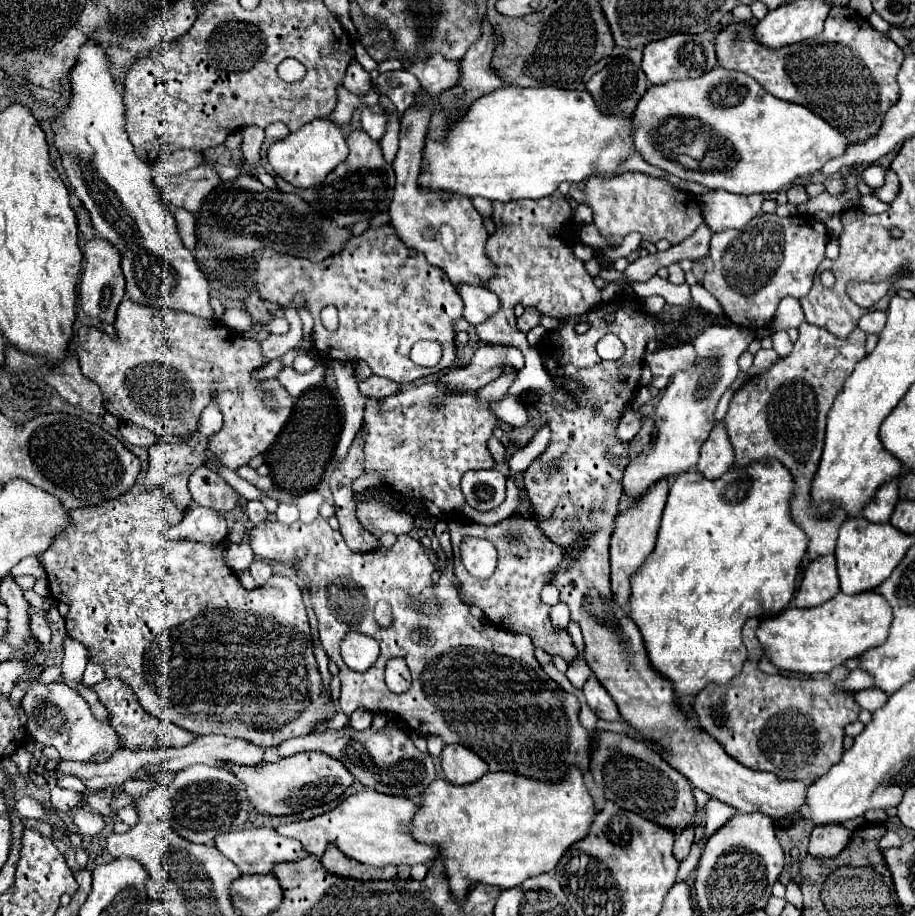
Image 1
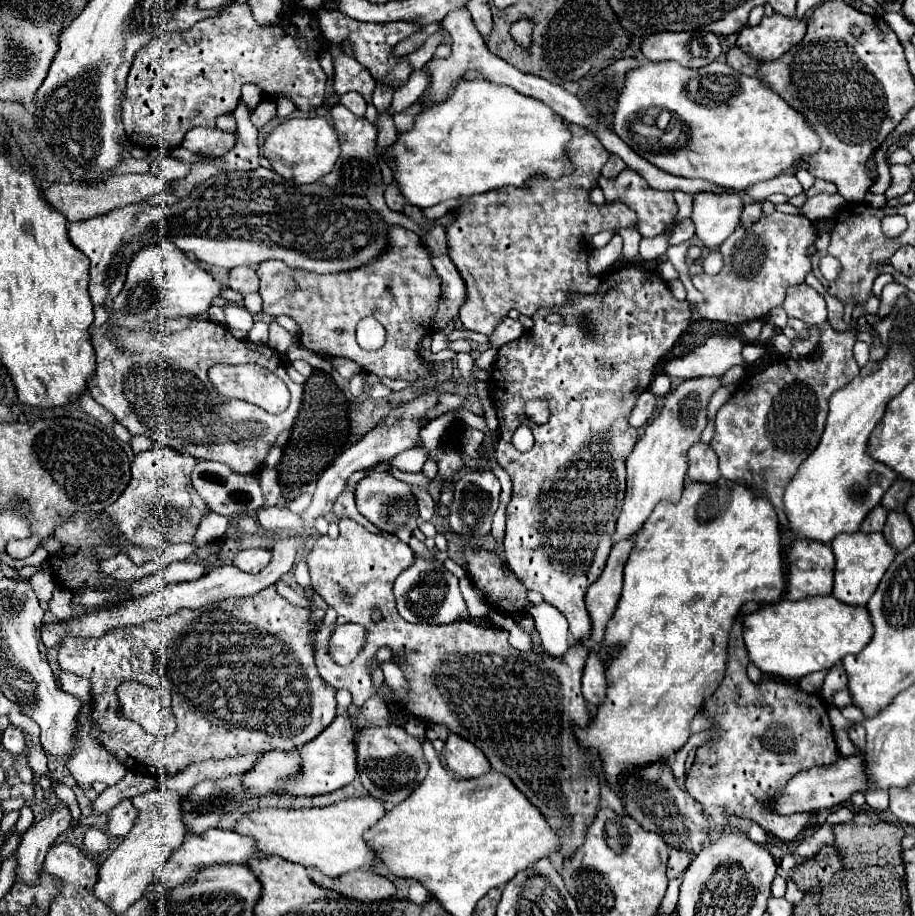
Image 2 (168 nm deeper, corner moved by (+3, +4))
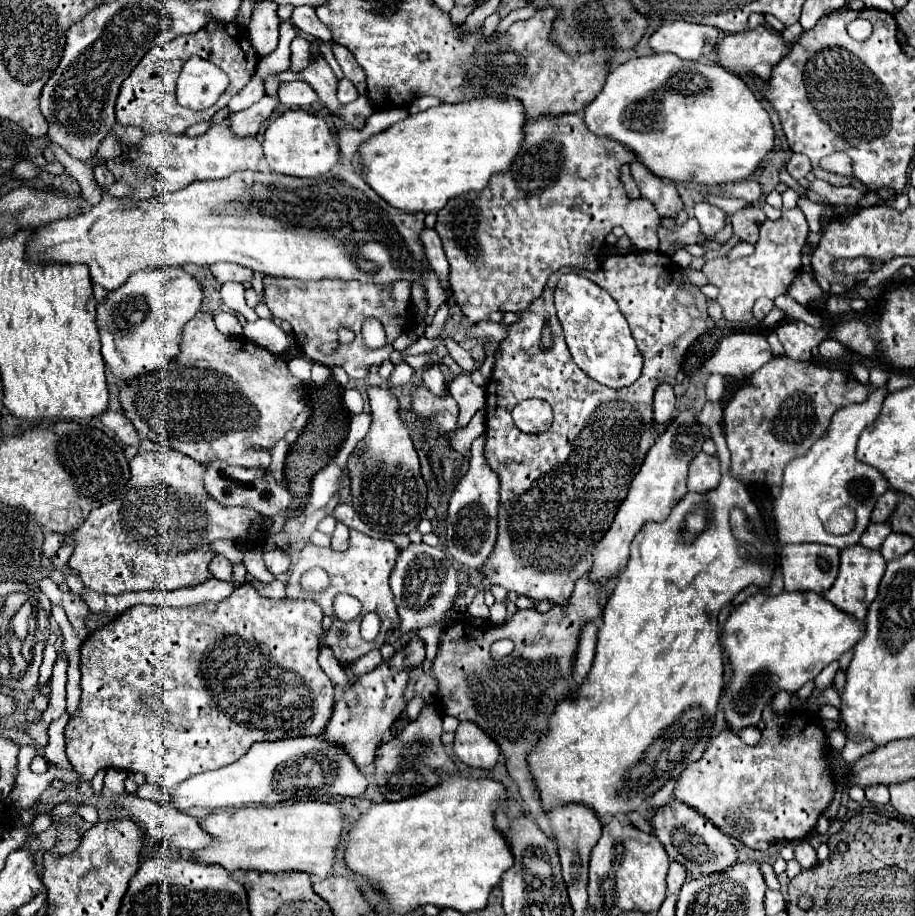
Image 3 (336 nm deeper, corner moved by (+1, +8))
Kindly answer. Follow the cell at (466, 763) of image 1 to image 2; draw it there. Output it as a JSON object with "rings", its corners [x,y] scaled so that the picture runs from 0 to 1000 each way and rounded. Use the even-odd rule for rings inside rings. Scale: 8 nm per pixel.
{"rings":[[[495,800],[486,809],[484,824],[486,824],[489,837],[506,850],[515,850],[515,848],[530,846],[532,842],[537,842],[532,826],[517,811],[513,811],[506,805],[499,805]]]}

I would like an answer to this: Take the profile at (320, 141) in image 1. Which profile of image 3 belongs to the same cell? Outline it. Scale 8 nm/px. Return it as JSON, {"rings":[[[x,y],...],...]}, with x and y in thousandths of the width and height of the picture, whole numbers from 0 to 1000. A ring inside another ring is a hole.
{"rings":[[[316,119],[301,128],[290,143],[290,174],[298,189],[320,191],[320,193],[349,193],[357,189],[370,171],[370,160],[366,147],[360,143],[357,134],[333,119]]]}

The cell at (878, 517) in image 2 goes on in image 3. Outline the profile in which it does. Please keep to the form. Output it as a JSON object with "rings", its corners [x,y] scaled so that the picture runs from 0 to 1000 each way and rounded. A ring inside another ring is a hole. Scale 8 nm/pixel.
{"rings":[[[952,571],[945,578],[945,582],[943,582],[943,586],[941,586],[939,593],[943,597],[948,597],[948,599],[956,599],[958,602],[972,582],[974,582],[974,575],[969,571]]]}

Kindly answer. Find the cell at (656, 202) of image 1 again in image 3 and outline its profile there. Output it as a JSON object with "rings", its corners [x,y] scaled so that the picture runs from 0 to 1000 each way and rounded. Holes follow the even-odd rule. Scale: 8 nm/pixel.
{"rings":[[[692,176],[690,191],[701,209],[701,215],[709,217],[722,237],[738,237],[746,228],[740,206],[736,202],[729,202],[722,195],[718,195],[711,187],[707,187],[707,182],[703,178]]]}

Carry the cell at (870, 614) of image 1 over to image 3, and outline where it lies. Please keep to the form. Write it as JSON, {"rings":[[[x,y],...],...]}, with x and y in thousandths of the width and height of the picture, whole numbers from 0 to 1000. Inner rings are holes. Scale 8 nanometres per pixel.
{"rings":[[[878,645],[878,647],[851,647],[851,650],[836,650],[827,647],[819,652],[814,658],[805,660],[797,676],[790,682],[788,702],[790,711],[795,715],[797,728],[799,728],[799,743],[792,752],[792,759],[788,763],[790,778],[792,778],[792,796],[805,800],[814,794],[827,794],[832,787],[834,772],[851,757],[871,757],[882,743],[889,743],[899,728],[915,722],[926,709],[932,709],[932,704],[943,698],[945,682],[941,678],[934,678],[934,674],[919,669],[913,665],[913,660],[906,660],[899,650]]]}

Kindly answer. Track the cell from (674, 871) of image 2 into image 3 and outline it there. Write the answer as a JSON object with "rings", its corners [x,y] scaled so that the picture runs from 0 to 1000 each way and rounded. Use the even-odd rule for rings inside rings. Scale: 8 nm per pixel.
{"rings":[[[736,940],[733,949],[731,949],[731,955],[729,955],[729,973],[740,975],[744,971],[744,966],[749,964],[749,957],[751,957],[751,951],[746,949],[746,944],[740,944]]]}

